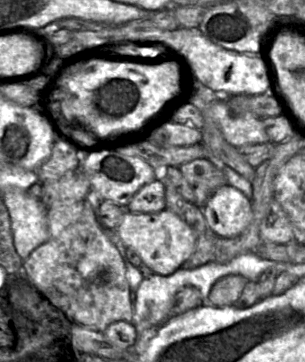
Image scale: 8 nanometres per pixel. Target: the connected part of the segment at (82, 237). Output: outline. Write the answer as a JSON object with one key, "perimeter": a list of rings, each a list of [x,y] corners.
{"perimeter":[[[87,200],[70,205],[51,206],[47,211],[49,238],[24,260],[22,272],[27,281],[50,302],[56,312],[68,316],[73,323],[104,332],[113,322],[132,322],[132,291],[126,268],[117,248],[100,228],[96,213]]]}

